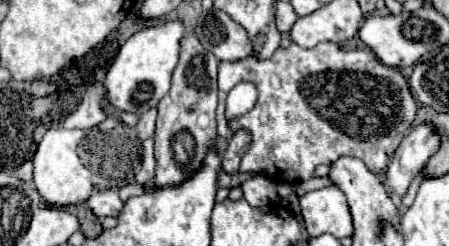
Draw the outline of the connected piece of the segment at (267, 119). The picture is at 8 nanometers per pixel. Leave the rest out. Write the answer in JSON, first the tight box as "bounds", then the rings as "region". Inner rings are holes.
{"bounds":[217,42,417,182],"region":[[[321,42],[315,48],[301,48],[291,44],[289,48],[279,48],[271,58],[245,58],[239,62],[219,64],[219,108],[217,108],[217,130],[221,140],[229,140],[237,130],[247,130],[251,134],[251,146],[241,158],[239,172],[255,172],[261,176],[271,176],[273,182],[305,182],[315,176],[315,168],[321,164],[331,164],[335,158],[353,156],[365,162],[371,172],[383,172],[393,158],[405,132],[411,128],[417,114],[415,98],[407,86],[407,80],[397,68],[383,66],[375,58],[375,52],[365,48],[339,48],[333,42]],[[251,82],[259,90],[259,100],[255,108],[235,120],[225,120],[225,96],[239,84]]]}

